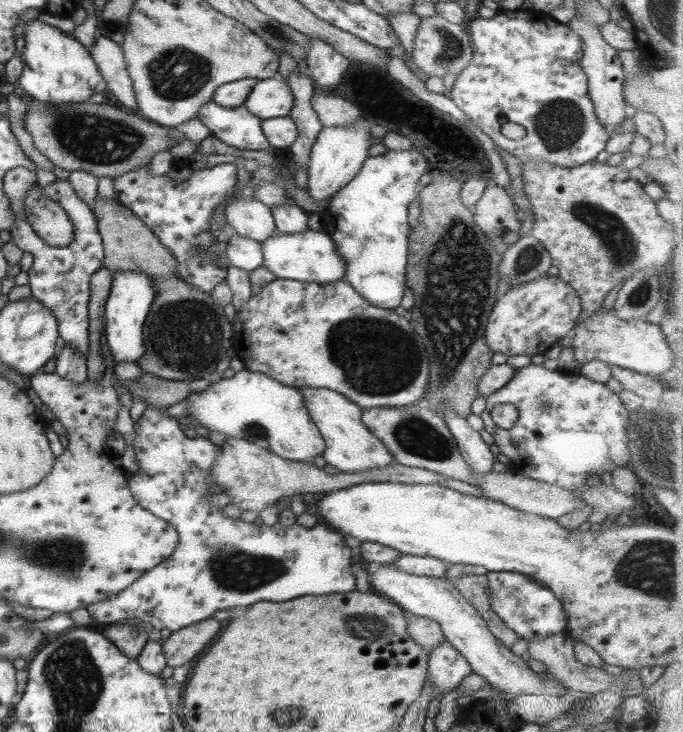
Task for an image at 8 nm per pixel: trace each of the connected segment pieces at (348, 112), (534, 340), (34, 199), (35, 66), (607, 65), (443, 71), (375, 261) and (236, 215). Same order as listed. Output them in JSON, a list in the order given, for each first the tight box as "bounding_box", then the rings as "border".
[{"bounding_box":[311,91,362,128],"border":[[[318,91],[311,102],[323,127],[345,128],[362,117],[361,110],[355,104],[334,91]]]},{"bounding_box":[484,276,581,356],"border":[[[542,276],[523,286],[510,287],[506,291],[506,294],[496,302],[489,316],[484,337],[486,337],[488,347],[494,352],[502,352],[508,356],[545,355],[554,344],[559,344],[560,340],[577,325],[576,320],[581,312],[581,298],[572,287],[565,284],[558,276]]]},{"bounding_box":[25,191,75,247],"border":[[[40,191],[26,194],[25,201],[29,203],[28,208],[25,208],[25,212],[27,212],[26,219],[28,219],[30,227],[38,233],[44,243],[52,247],[66,247],[66,245],[72,243],[75,233],[74,224],[70,222],[70,218],[68,218],[64,208]]]},{"bounding_box":[18,20,108,104],"border":[[[29,20],[24,29],[25,46],[21,59],[23,71],[18,86],[25,90],[29,98],[42,104],[80,103],[88,101],[92,94],[108,90],[95,60],[76,37],[39,20]]]},{"bounding_box":[567,16,626,136],"border":[[[574,16],[567,25],[572,31],[576,31],[580,35],[582,41],[583,55],[580,59],[580,66],[587,74],[588,94],[594,103],[594,110],[596,116],[598,116],[599,124],[611,136],[619,133],[622,121],[626,118],[625,96],[622,90],[626,73],[623,70],[620,56],[618,56],[619,50],[612,48],[612,45],[604,40],[604,36],[600,32],[600,26],[596,26],[592,20],[588,20],[584,16]]]},{"bounding_box":[412,12,474,79],"border":[[[437,12],[434,16],[420,18],[414,46],[412,58],[416,66],[428,76],[438,76],[443,79],[448,72],[452,72],[455,77],[458,76],[474,56],[470,36],[464,31],[463,25],[450,23]]]},{"bounding_box":[323,147,428,310],"border":[[[414,147],[410,151],[387,150],[379,156],[370,157],[364,162],[363,168],[345,188],[342,188],[327,208],[332,218],[324,224],[323,230],[336,243],[336,251],[345,263],[345,278],[356,292],[363,296],[371,305],[386,310],[400,306],[404,290],[407,288],[407,259],[409,255],[409,206],[418,200],[416,185],[418,180],[428,172],[426,158]]]},{"bounding_box":[226,199,277,243],"border":[[[237,199],[226,208],[226,220],[240,236],[259,243],[277,232],[272,210],[258,200]]]}]

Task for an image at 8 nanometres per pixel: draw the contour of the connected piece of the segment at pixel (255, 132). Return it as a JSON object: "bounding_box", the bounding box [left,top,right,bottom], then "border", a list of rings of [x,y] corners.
{"bounding_box":[197,100,269,150],"border":[[[212,100],[200,107],[197,118],[210,130],[211,136],[228,146],[240,150],[269,149],[262,119],[254,116],[244,105],[224,108]]]}

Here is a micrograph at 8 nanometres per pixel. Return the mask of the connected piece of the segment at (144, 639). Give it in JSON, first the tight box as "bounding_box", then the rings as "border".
{"bounding_box":[102,623,149,660],"border":[[[127,623],[109,625],[102,633],[130,660],[134,660],[142,653],[142,650],[149,642],[149,633],[146,632],[140,623]]]}

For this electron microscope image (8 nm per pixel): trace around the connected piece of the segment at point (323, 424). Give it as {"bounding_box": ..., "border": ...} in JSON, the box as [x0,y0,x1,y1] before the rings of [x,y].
{"bounding_box":[298,386,394,474],"border":[[[310,386],[298,387],[302,393],[308,413],[312,422],[316,424],[326,444],[324,460],[330,466],[338,468],[340,474],[350,472],[366,472],[376,468],[384,468],[394,464],[394,457],[390,456],[382,440],[374,436],[366,428],[363,421],[363,410],[348,397],[327,388],[312,388]]]}

